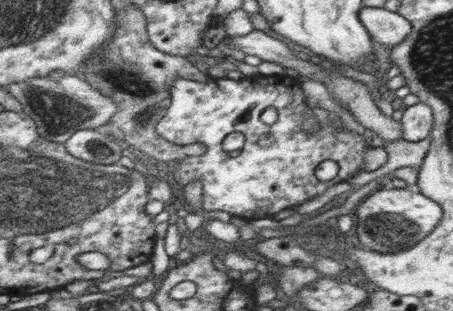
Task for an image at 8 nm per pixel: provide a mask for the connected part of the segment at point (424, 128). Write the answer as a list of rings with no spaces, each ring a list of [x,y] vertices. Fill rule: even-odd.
[[[418,102],[406,108],[402,119],[403,139],[406,141],[420,141],[431,133],[433,127],[432,108],[425,103]]]

